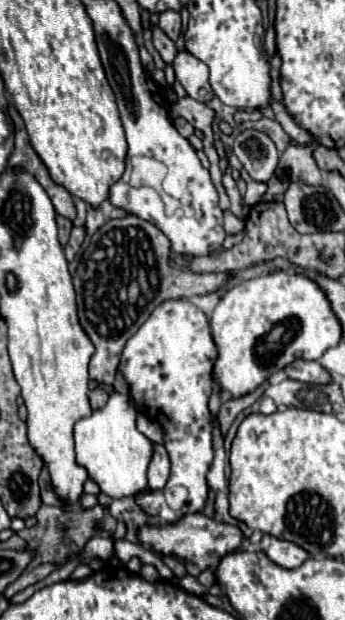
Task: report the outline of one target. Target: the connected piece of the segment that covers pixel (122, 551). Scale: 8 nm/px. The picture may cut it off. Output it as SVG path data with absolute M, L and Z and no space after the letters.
M113 539L113 545L115 545L115 551L117 551L117 557L121 559L121 565L125 565L131 557L139 557L143 563L151 563L159 569L159 575L163 579L173 579L173 571L161 561L161 557L157 557L155 553L147 551L145 547L137 545L137 543L129 543L129 541L123 541L123 539Z

